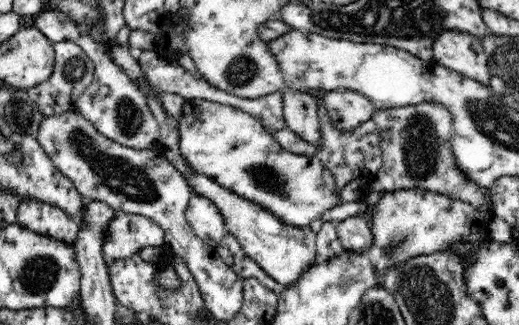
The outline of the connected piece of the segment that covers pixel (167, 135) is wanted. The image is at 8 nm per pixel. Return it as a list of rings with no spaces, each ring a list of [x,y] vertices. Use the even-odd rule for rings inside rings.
[[[147,97],[147,99],[152,113],[158,120],[161,131],[160,140],[167,147],[166,157],[178,167],[183,177],[189,180],[189,185],[195,188],[198,195],[211,200],[219,208],[219,211],[223,213],[223,219],[225,219],[225,225],[227,225],[230,234],[240,243],[247,256],[255,261],[275,283],[281,284],[285,289],[294,285],[300,276],[318,261],[315,232],[309,226],[293,227],[284,224],[269,210],[253,203],[252,200],[235,196],[233,192],[225,190],[215,181],[193,173],[185,165],[185,161],[179,153],[177,119],[169,118],[161,109],[159,101],[155,101],[154,97]]]

